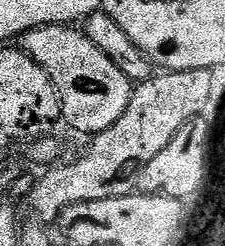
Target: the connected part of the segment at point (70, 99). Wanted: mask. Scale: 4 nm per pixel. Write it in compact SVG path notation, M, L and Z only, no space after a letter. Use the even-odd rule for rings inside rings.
M55 23L49 27L36 27L25 31L18 40L19 46L50 77L50 81L60 94L60 113L63 122L69 123L80 135L91 137L110 129L126 105L130 105L133 83L124 76L122 69L84 35L83 30L72 25Z

